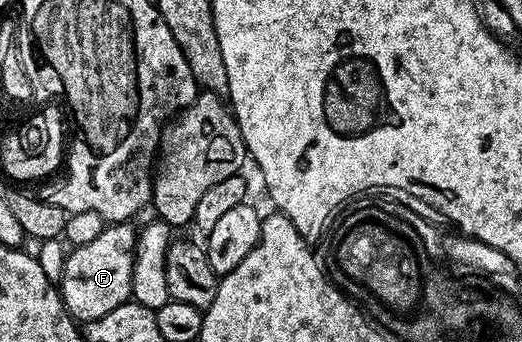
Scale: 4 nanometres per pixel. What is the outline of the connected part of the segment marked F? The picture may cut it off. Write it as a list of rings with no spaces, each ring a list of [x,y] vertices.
[[[131,222],[109,223],[86,245],[72,247],[58,275],[58,290],[68,314],[77,321],[106,317],[110,309],[132,299],[132,274],[136,260],[137,228]]]

